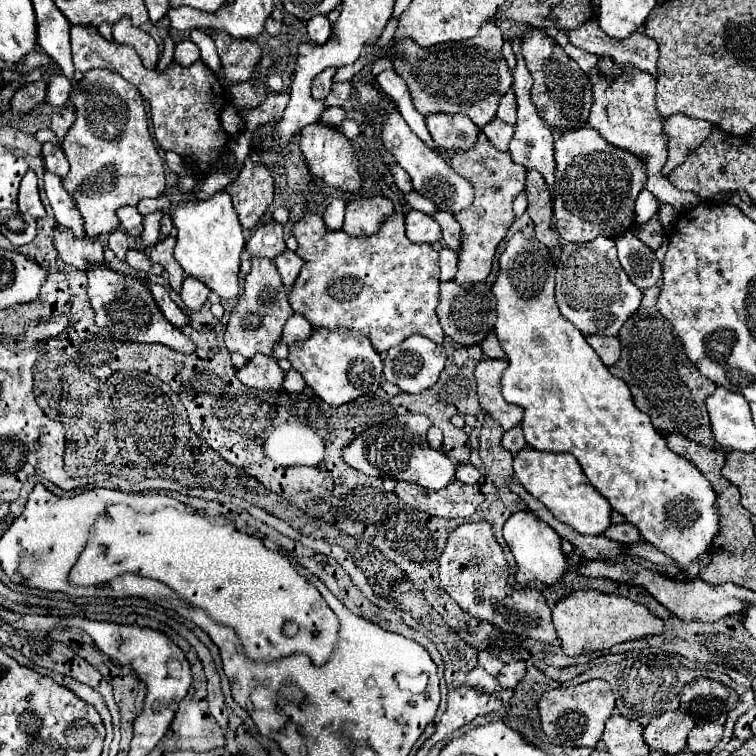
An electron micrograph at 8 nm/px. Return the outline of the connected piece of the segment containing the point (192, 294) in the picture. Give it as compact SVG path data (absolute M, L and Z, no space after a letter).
M187 276L183 280L183 286L181 286L179 294L181 294L181 300L185 302L185 306L189 310L199 310L205 304L205 300L207 300L209 288L201 280L197 280L193 276Z

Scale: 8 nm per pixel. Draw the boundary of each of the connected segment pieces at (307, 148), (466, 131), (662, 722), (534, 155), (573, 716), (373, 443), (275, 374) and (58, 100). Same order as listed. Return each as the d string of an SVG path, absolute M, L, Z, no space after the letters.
M319 122L315 124L309 124L307 128L301 130L301 150L307 158L307 164L309 164L309 172L311 176L317 176L321 178L325 184L329 186L337 186L337 188L343 188L347 192L355 192L361 188L361 176L357 172L357 162L355 162L355 152L353 152L353 146L349 144L349 140L337 132L337 128L329 128L329 126L323 126Z
M463 114L427 116L427 128L437 148L445 152L473 148L477 142L477 134L479 134L479 128Z
M665 712L653 718L645 730L643 740L651 750L663 750L667 754L677 754L687 744L687 734L695 726L693 718L683 712Z
M521 38L511 40L513 52L517 56L517 66L513 70L513 92L517 98L517 126L515 126L515 136L511 140L509 152L511 152L511 160L515 164L521 164L525 168L533 168L537 172L541 172L541 176L545 178L545 182L549 184L549 188L553 188L553 174L555 174L555 160L553 160L553 132L551 128L547 128L547 124L543 124L543 120L539 120L539 114L535 112L535 106L529 98L531 86L533 86L533 78L525 66L523 54L521 54Z
M587 680L579 686L555 688L541 696L539 700L539 718L541 730L557 746L587 746L595 748L599 742L605 720L615 708L615 698L607 680Z
M423 414L393 416L385 422L365 428L351 444L347 444L347 448L343 448L343 460L351 468L367 476L407 480L423 488L441 490L455 478L455 464L445 454L433 450L427 444L425 436L429 428L431 428L431 420Z
M255 354L243 368L237 370L239 382L251 388L267 390L267 392L277 392L281 390L285 372L277 366L277 360L265 354Z
M53 74L49 80L47 80L47 96L45 96L45 102L51 104L51 106L63 106L69 102L69 94L71 94L71 82L63 76L63 74Z

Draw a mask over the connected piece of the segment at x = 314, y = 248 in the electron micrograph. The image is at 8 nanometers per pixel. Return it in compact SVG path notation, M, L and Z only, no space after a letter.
M401 212L383 220L379 232L373 236L353 238L343 230L327 230L321 214L307 214L293 226L293 236L299 242L295 254L303 260L303 268L293 288L289 290L289 304L295 312L303 314L313 326L337 328L345 326L367 336L377 352L397 346L411 334L431 338L443 344L443 330L439 326L435 306L439 302L439 254L429 244L415 244L405 236L405 216Z

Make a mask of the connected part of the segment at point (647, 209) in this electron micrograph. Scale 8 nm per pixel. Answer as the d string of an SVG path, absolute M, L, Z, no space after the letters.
M641 190L639 198L635 202L635 220L637 220L637 224L643 224L643 222L651 220L657 210L659 210L659 204L657 204L655 196L651 196L651 192L647 192L647 190Z

